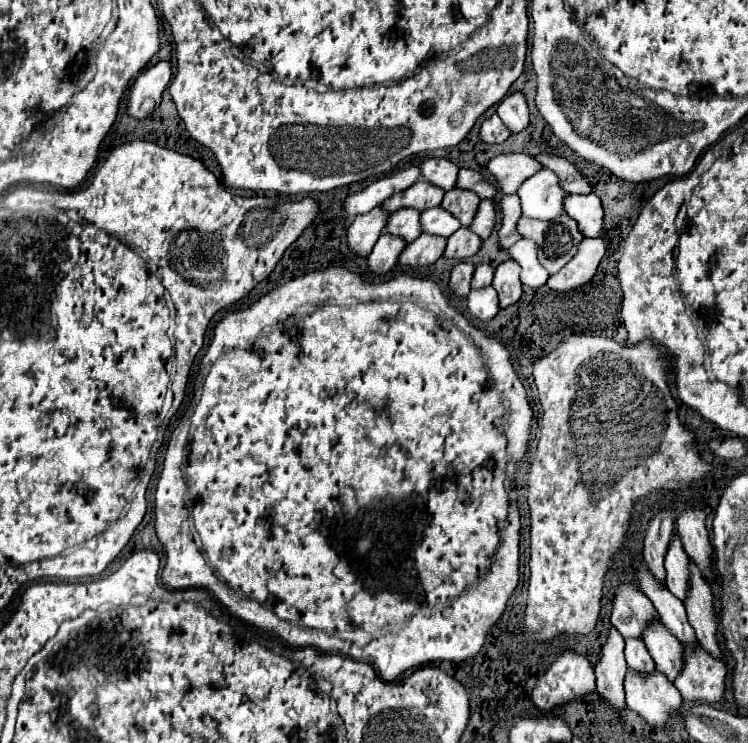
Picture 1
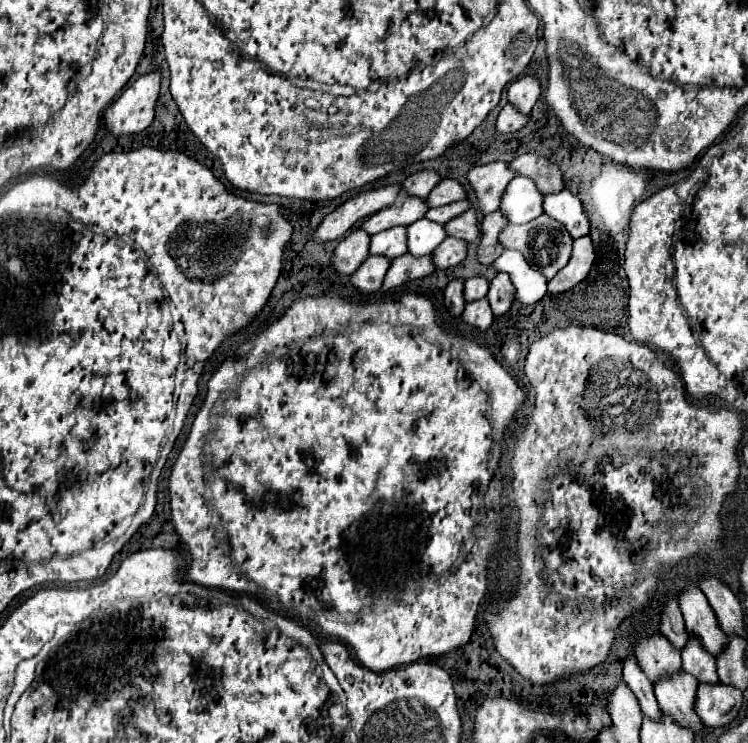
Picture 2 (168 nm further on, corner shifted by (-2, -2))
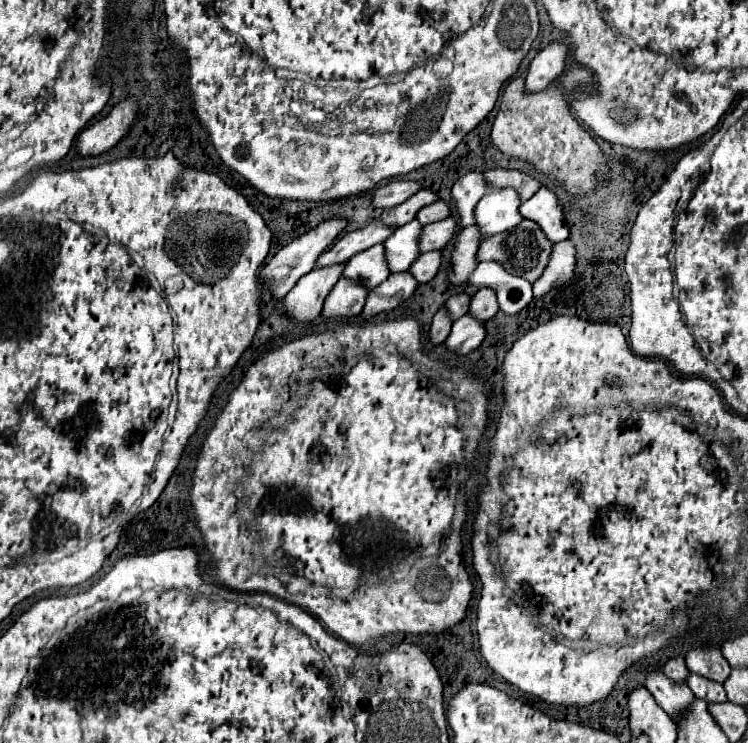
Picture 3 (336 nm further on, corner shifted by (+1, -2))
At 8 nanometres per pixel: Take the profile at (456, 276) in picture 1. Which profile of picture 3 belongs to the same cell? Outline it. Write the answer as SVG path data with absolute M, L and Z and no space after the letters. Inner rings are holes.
M440 306L440 310L436 312L436 316L432 320L432 326L430 326L430 340L434 344L444 342L448 338L448 334L450 334L450 326L452 326L452 318L448 316L446 306Z

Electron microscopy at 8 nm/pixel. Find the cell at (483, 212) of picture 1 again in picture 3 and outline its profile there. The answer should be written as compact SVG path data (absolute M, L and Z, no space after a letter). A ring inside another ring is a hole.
M454 216L424 226L424 234L420 238L420 252L442 250L454 238L456 226L458 226L458 222Z

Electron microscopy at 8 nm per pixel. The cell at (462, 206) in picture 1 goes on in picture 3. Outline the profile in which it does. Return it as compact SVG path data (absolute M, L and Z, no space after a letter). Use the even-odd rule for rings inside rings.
M438 200L438 202L430 204L430 206L424 206L424 208L418 212L416 220L418 220L422 226L426 226L426 224L432 224L432 222L444 220L444 218L448 218L448 216L450 216L450 206L448 206L444 200Z

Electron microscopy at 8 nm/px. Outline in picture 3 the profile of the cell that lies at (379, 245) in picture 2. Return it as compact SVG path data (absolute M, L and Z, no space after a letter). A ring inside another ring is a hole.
M376 244L368 250L362 250L360 254L352 256L346 264L344 270L346 278L354 278L360 280L364 286L368 286L370 290L376 288L378 284L382 284L390 272L388 272L388 262L386 262L386 250L382 244Z

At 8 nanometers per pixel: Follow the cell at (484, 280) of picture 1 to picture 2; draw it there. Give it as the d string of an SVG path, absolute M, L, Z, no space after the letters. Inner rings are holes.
M475 276L475 278L469 278L465 282L463 298L465 298L465 302L481 300L483 296L487 296L487 290L489 290L489 282L485 278L481 278L481 276Z

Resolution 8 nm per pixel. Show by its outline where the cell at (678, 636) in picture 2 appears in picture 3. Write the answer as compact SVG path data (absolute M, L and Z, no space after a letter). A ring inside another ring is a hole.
M674 656L664 664L664 674L670 674L668 678L672 678L674 682L682 682L688 676L688 668L682 656Z

